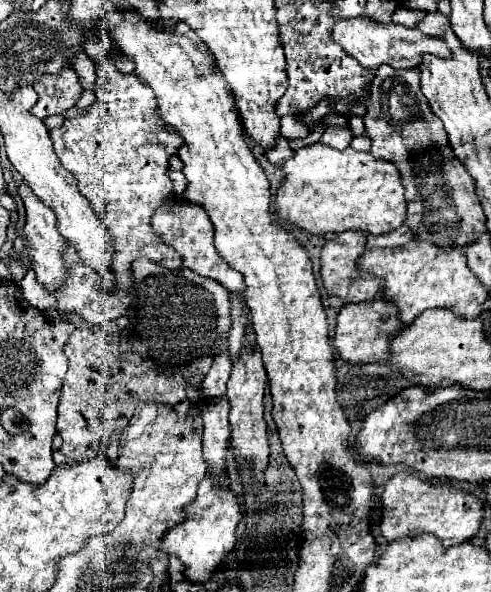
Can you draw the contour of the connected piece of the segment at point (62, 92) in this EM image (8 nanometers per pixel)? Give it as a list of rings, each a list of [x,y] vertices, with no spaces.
[[[65,68],[57,76],[41,76],[35,80],[35,92],[39,94],[37,104],[31,108],[31,114],[37,116],[39,120],[45,120],[51,114],[63,114],[69,108],[73,108],[83,92],[79,86],[77,74],[73,68]]]

